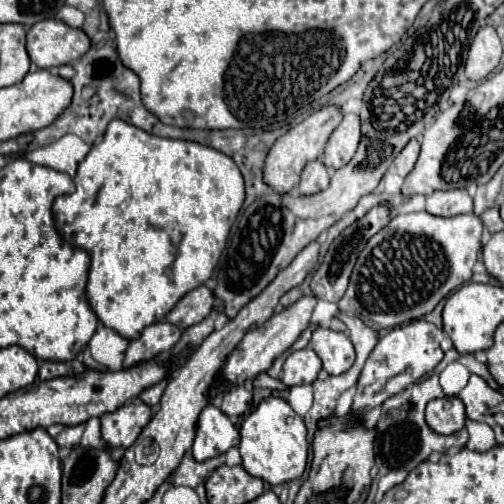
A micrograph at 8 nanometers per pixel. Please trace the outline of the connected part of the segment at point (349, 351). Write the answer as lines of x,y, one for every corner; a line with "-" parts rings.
317,327
311,337
311,349
323,361
323,369
329,375
341,375
351,369
355,361
355,349
345,333

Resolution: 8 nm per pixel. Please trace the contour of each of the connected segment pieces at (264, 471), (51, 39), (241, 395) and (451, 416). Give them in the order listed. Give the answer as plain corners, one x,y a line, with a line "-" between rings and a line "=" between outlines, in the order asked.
267,397
241,425
239,451
243,457
243,469
253,477
267,481
269,485
289,483
299,479
307,465
307,427
291,405
281,397
=
59,19
35,23
27,33
27,51
39,69
55,69
81,59
91,47
83,29
69,27
=
237,385
237,387
231,387
223,399
221,399
221,411
229,417
237,417
237,415
243,415
249,411
251,407
251,391
247,391
243,385
=
457,397
433,399
427,403
425,421
439,435
451,435
465,427
465,407

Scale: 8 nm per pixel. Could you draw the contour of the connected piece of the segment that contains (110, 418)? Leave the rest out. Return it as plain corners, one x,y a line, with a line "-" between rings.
143,401
123,405
101,417
101,433
109,447
131,447
143,427
151,421
153,411

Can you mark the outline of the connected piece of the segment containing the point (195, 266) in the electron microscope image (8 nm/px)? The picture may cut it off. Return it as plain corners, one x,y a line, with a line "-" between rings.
113,119
105,131
105,137
101,143
93,145
93,149
89,151
89,155
79,163
77,167
77,175
75,175
75,193
71,195
61,195
55,199
53,203
53,217
55,217
55,227
59,231
59,235
63,239
67,239
69,243
85,249
89,253
89,259
91,259
91,265
89,265
89,277
87,277
87,299
89,299
89,305
91,309
95,311
95,305
97,305
97,317
99,321
117,331
119,335
123,335
125,339
133,341
133,339
139,339
141,331
151,325
151,323
157,323
157,321
163,321
165,315
171,311
171,307
191,289
203,285
219,257
221,257
221,251
225,249
225,243
227,243
227,237
233,221
237,219
237,213
243,205
243,199
245,199
245,187
243,187
243,177
237,169
237,165
233,163
233,159
229,159
227,155
223,155
221,151
215,151
211,147
205,147
201,143
195,143
195,141
183,141
183,139
163,139
163,137
155,137
155,135
149,135
145,133
143,129
139,127
133,127
121,119

